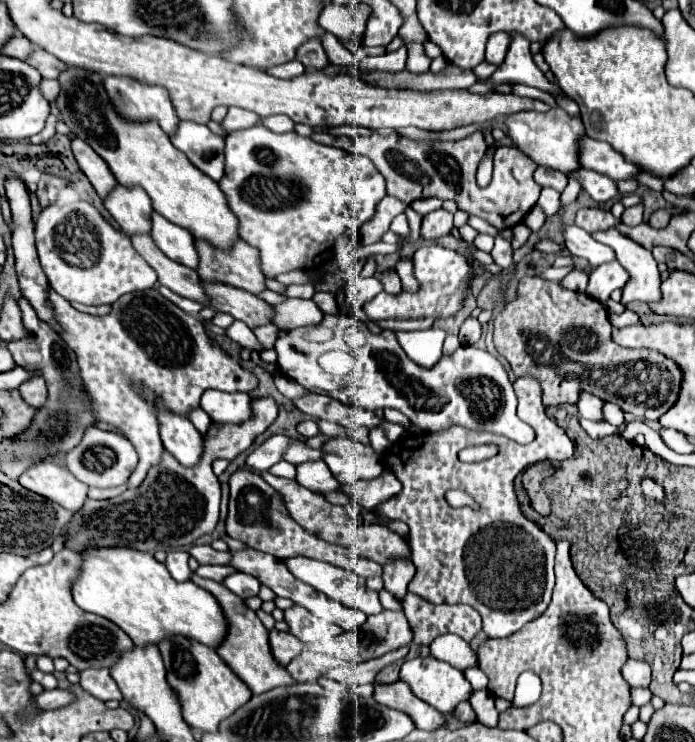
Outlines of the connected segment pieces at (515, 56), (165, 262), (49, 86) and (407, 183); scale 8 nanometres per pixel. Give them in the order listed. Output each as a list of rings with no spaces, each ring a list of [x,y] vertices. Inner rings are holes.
[[[510,30],[510,46],[508,46],[508,54],[504,58],[504,62],[498,66],[498,70],[490,76],[490,80],[494,80],[494,84],[498,82],[514,82],[514,84],[526,84],[526,86],[534,86],[540,88],[544,92],[560,92],[560,88],[552,82],[546,80],[546,76],[538,70],[538,66],[532,60],[530,54],[530,40],[520,34]]]
[[[136,234],[136,236],[130,236],[130,240],[132,240],[132,246],[138,250],[138,254],[156,270],[158,282],[162,286],[168,286],[180,296],[186,296],[186,298],[192,298],[192,300],[198,300],[210,306],[210,300],[206,298],[200,286],[200,276],[196,270],[176,264],[166,254],[162,254],[160,248],[156,248],[150,234]]]
[[[42,80],[42,82],[40,82],[40,92],[42,92],[42,96],[44,96],[50,104],[54,104],[54,100],[56,100],[56,96],[58,96],[58,92],[60,92],[60,86],[58,86],[56,80]]]
[[[314,132],[312,140],[336,146],[346,152],[364,154],[370,156],[372,162],[376,162],[376,170],[384,176],[388,194],[396,196],[398,200],[412,204],[420,198],[440,198],[440,200],[454,200],[458,204],[458,210],[464,210],[468,214],[476,214],[484,218],[488,224],[492,224],[498,230],[512,228],[524,220],[528,210],[536,204],[540,196],[540,184],[534,180],[534,172],[538,164],[524,156],[518,148],[500,146],[494,156],[494,176],[492,182],[486,188],[480,188],[476,184],[476,170],[478,164],[486,152],[486,140],[482,132],[474,132],[468,138],[462,140],[430,140],[430,142],[416,142],[402,138],[398,134],[394,136],[370,136],[370,138],[348,138],[348,136],[330,136],[324,132]]]

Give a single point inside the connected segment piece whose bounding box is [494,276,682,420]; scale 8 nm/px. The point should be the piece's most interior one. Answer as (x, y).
(546, 325)

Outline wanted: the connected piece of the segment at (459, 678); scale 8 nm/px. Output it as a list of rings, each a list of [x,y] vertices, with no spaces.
[[[432,656],[414,658],[414,660],[404,662],[404,666],[400,670],[400,678],[412,688],[416,698],[428,702],[432,708],[436,708],[442,714],[454,714],[456,704],[466,702],[472,696],[472,686],[464,678],[464,672],[450,666],[450,664],[446,664],[446,662],[440,662],[440,660],[432,658]]]

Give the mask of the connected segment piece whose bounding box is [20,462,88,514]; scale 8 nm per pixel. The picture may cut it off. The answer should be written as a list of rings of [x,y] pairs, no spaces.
[[[42,462],[32,466],[20,476],[20,484],[56,504],[70,510],[80,510],[88,498],[88,486],[76,480],[68,468],[54,462]]]

